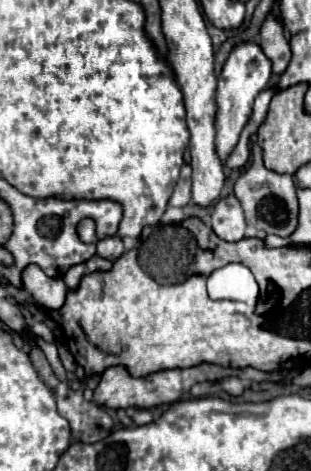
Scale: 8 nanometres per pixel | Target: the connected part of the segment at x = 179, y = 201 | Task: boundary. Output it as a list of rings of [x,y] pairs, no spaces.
[[[188,164],[182,166],[180,178],[178,178],[176,186],[174,186],[174,192],[170,196],[168,206],[186,206],[186,204],[190,204],[190,200],[192,200],[192,196],[190,196],[190,186],[192,186],[190,172],[192,172],[192,168]]]

